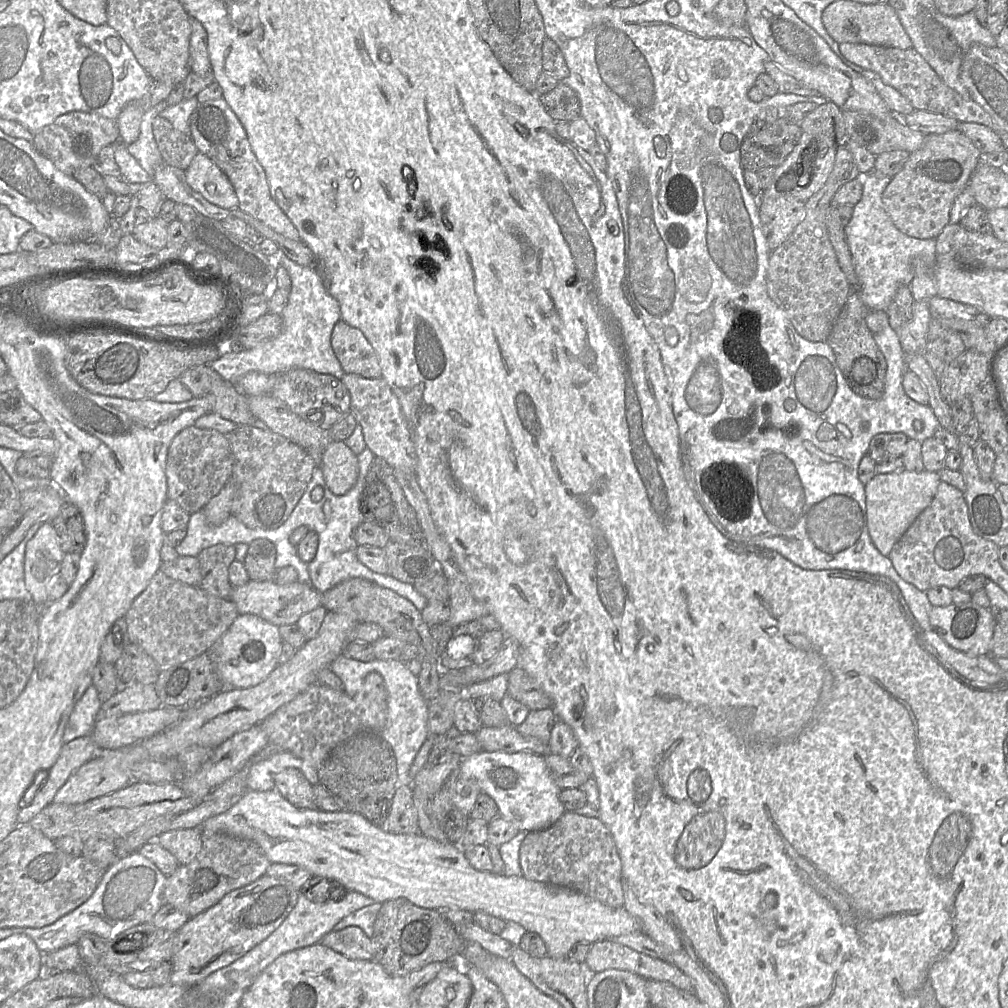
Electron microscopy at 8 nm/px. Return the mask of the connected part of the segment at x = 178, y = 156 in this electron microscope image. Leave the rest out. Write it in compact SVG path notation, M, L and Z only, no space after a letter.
M161 116L154 118L152 131L157 148L169 166L185 171L199 153L191 135L176 130L170 121Z

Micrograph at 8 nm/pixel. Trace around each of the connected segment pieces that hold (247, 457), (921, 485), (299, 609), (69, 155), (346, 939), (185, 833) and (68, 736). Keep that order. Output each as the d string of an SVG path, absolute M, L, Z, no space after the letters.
M238 425L225 436L234 458L232 479L237 485L231 515L250 528L280 527L305 493L316 467L314 460L303 448L269 429Z
M901 469L890 473L876 473L864 485L869 535L882 555L890 554L915 519L930 505L940 482L938 472L912 472Z
M253 581L233 588L230 600L234 602L240 615L253 614L278 627L295 624L301 616L322 605L322 593L312 586L298 581L279 585L273 581Z
M72 111L60 115L53 123L34 133L32 143L57 169L72 176L79 168L92 167L105 146L114 145L119 141L117 121L93 113Z
M358 927L332 930L319 941L337 953L354 960L373 960L375 947L371 938Z
M194 828L166 831L157 838L157 842L173 854L180 865L187 865L201 850L201 830Z
M91 685L76 702L70 714L63 734L64 744L91 734L102 702L98 690Z

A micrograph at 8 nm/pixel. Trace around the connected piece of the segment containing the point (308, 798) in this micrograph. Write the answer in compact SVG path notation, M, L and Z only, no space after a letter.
M287 768L274 776L275 788L281 796L300 809L317 809L313 785L296 768Z

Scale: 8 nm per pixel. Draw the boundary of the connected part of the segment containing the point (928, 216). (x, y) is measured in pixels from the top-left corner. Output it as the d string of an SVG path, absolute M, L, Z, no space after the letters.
M958 130L925 135L922 146L910 153L904 168L882 194L882 202L893 224L903 234L917 239L936 239L949 224L956 197L968 186L982 154Z

